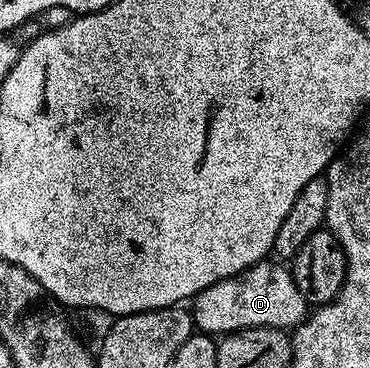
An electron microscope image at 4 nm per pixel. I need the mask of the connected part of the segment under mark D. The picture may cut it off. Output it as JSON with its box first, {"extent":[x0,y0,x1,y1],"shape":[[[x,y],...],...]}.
{"extent":[189,259,309,335],"shape":[[[264,259],[229,279],[221,279],[205,287],[205,291],[193,299],[189,312],[194,328],[208,335],[226,335],[253,327],[291,331],[307,318],[309,303],[305,295],[297,291],[297,283],[286,264]]]}

